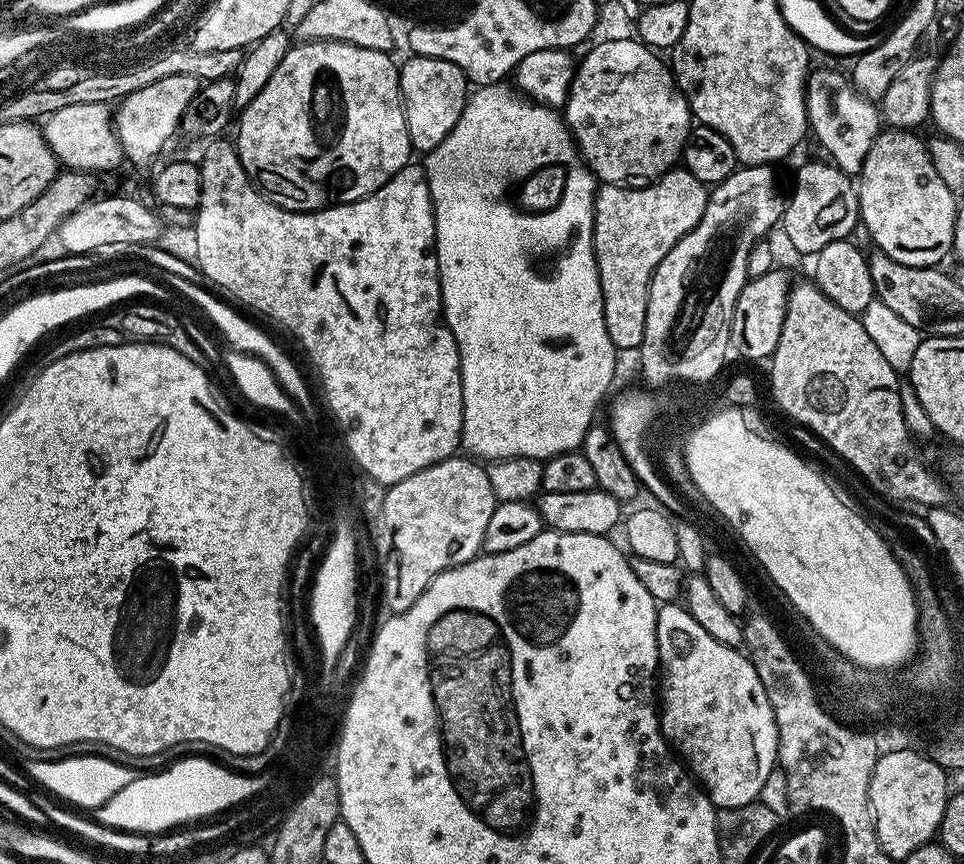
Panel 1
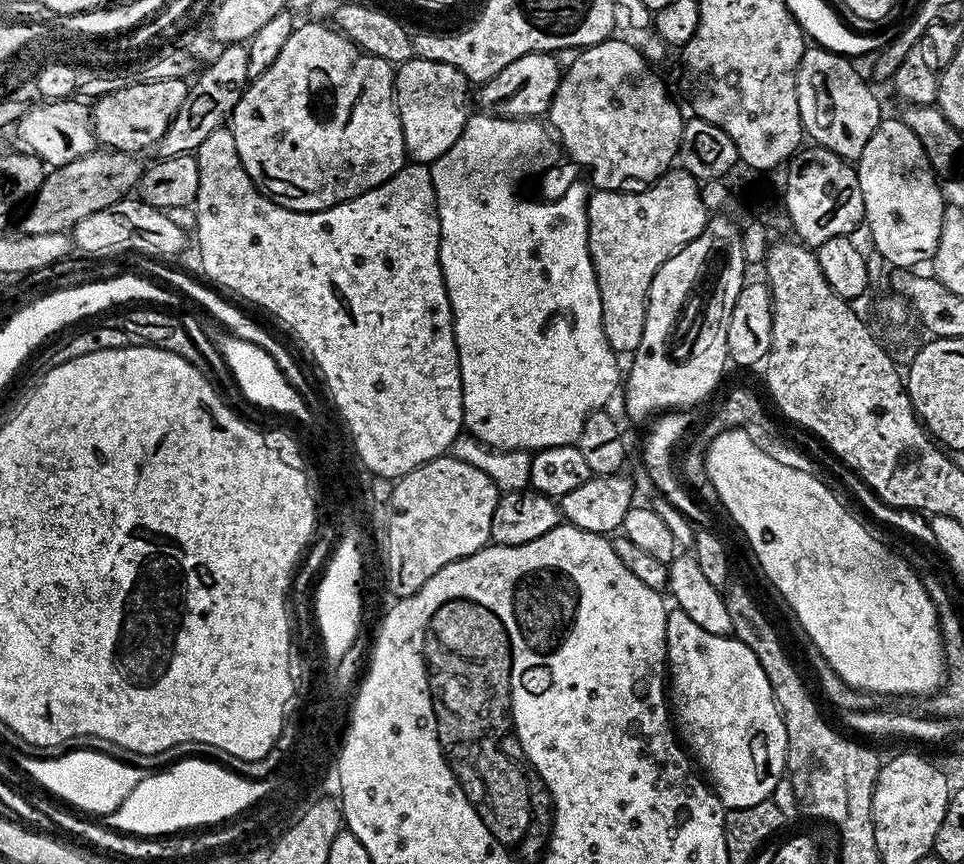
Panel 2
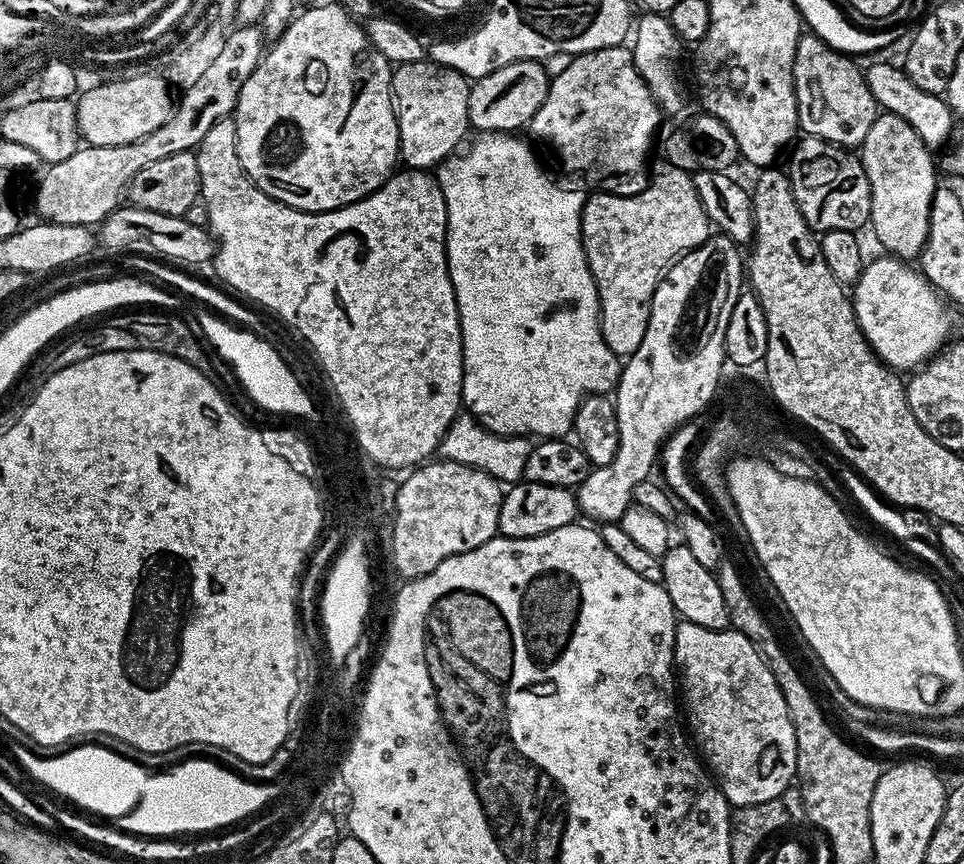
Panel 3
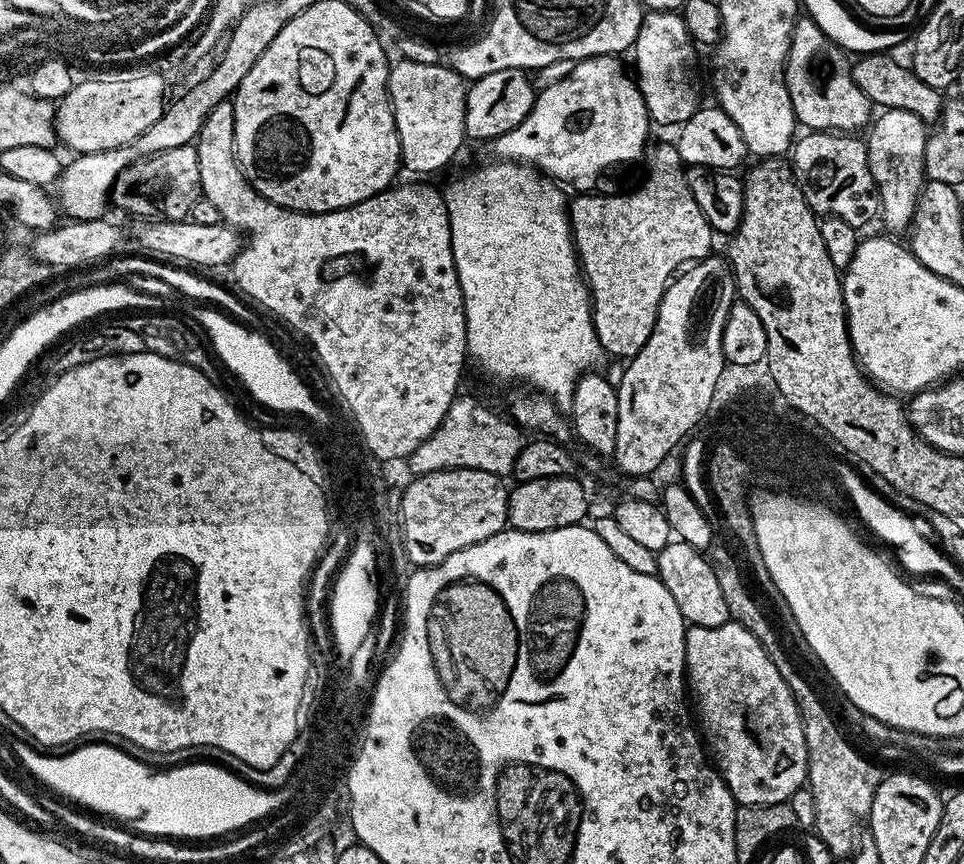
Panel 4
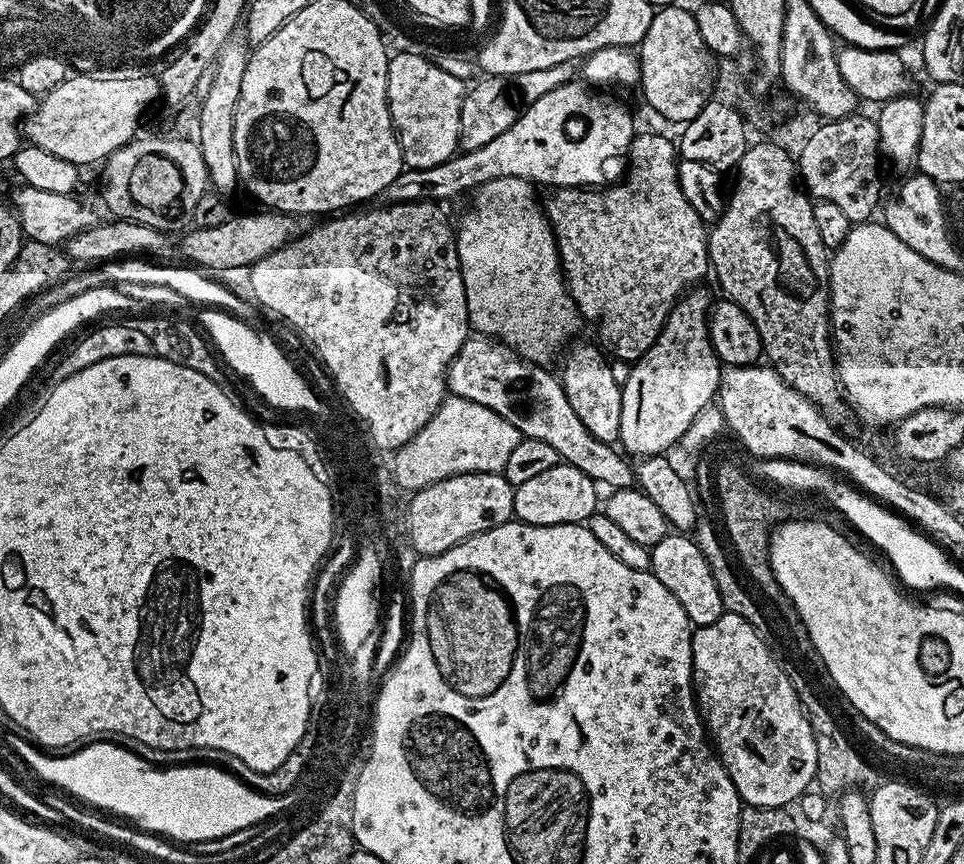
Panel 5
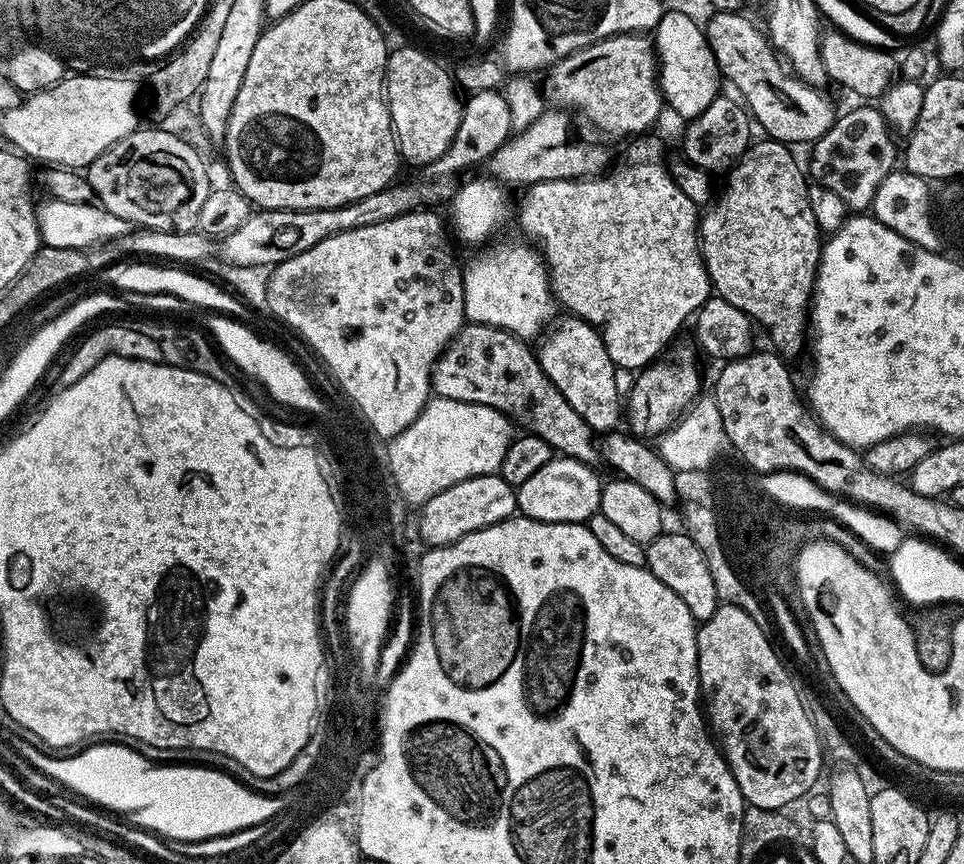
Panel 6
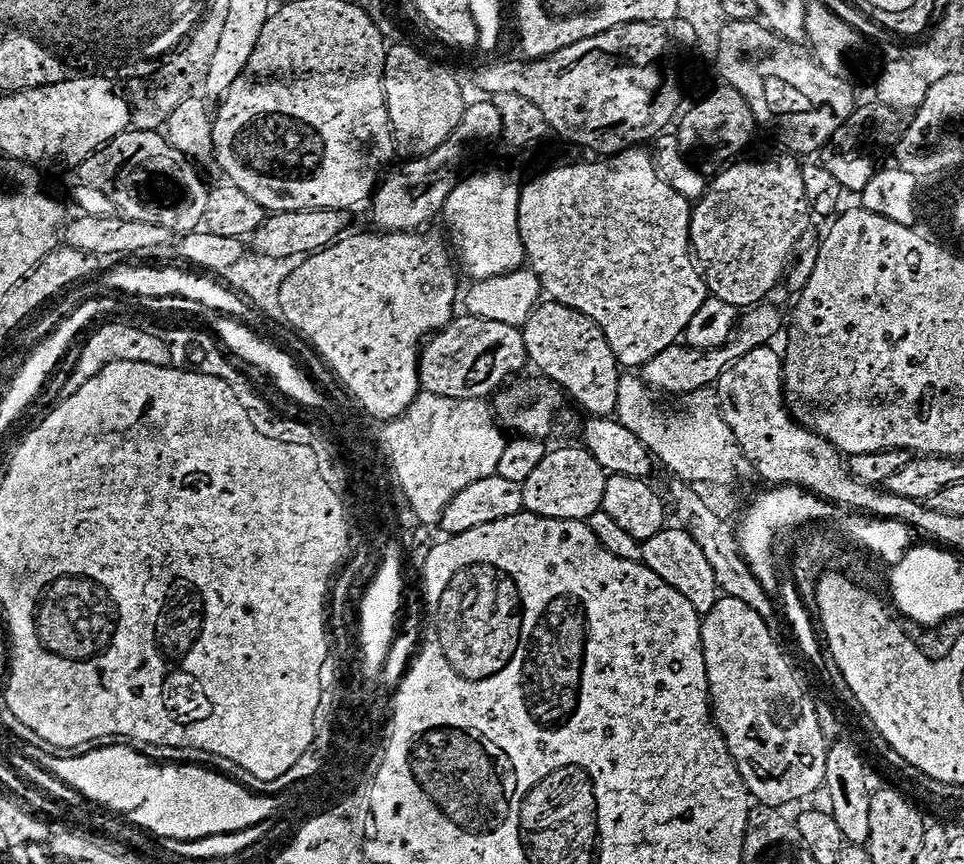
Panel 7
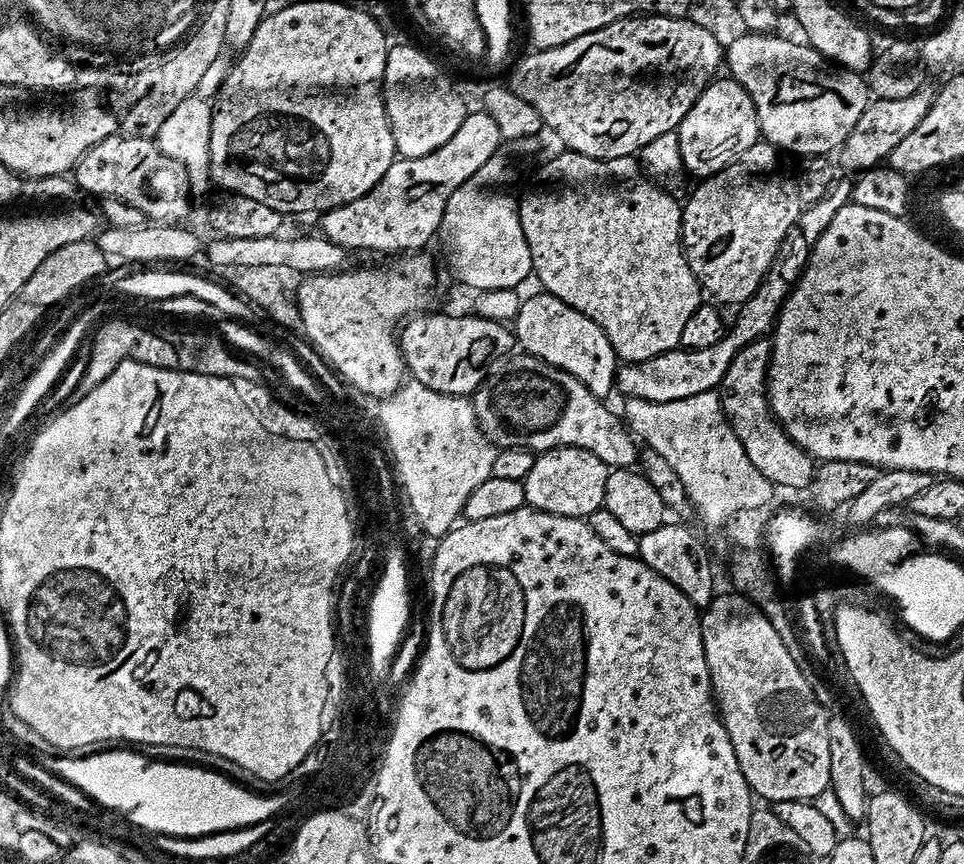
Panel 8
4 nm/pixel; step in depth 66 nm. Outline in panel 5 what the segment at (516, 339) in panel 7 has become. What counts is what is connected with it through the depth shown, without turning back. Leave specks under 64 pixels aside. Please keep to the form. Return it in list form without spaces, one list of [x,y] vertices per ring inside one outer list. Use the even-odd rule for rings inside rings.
[[[472,334],[464,341],[458,354],[450,362],[447,391],[458,398],[478,402],[478,406],[486,406],[490,410],[494,410],[494,414],[502,414],[502,418],[506,418],[506,422],[510,422],[510,426],[517,428],[523,439],[538,438],[542,442],[546,442],[552,449],[558,450],[563,463],[582,470],[582,474],[590,477],[597,486],[604,487],[605,484],[608,490],[637,487],[635,467],[613,445],[598,442],[598,438],[594,438],[594,434],[590,434],[590,430],[586,430],[586,426],[582,426],[578,414],[574,414],[574,410],[570,406],[570,398],[566,398],[559,379],[553,373],[551,376],[548,371],[547,367],[517,358],[511,348],[504,347],[500,341],[492,339],[491,336]]]

